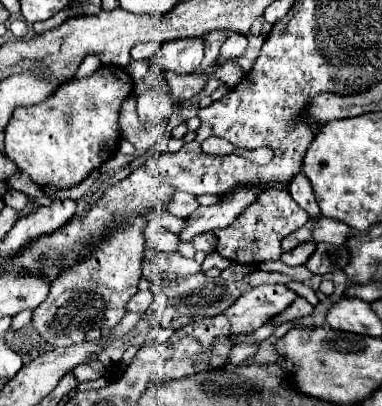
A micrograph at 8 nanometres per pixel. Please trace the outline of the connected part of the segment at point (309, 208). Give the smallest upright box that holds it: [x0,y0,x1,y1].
[287,174,319,218]

